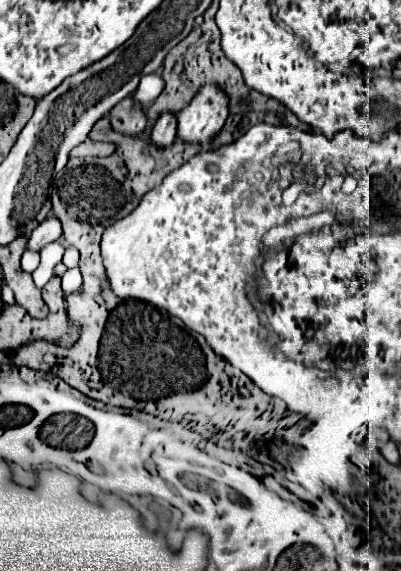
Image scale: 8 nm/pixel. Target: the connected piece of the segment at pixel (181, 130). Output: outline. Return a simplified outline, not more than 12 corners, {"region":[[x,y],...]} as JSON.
{"region":[[202,88],[178,114],[178,138],[208,144],[228,118],[228,96]]}

